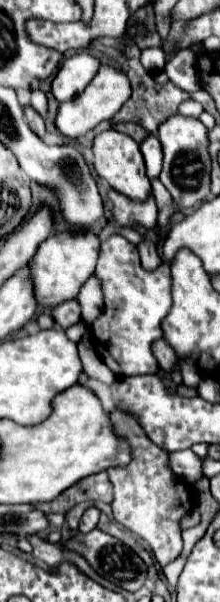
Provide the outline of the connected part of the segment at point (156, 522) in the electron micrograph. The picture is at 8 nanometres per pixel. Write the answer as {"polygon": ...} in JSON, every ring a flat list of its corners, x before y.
{"polygon":[[113,412,111,422,115,426,115,432,125,438,133,448,133,460,129,462,129,466,107,470,109,480,115,486,115,498,111,504,113,516,131,532,137,543,142,544,153,557,153,561,159,566,165,566,173,562,183,550,179,520,187,514,189,508,193,508,193,492,187,490,183,480,179,480,169,470,167,452,147,438,135,418,127,416,125,412]]}

